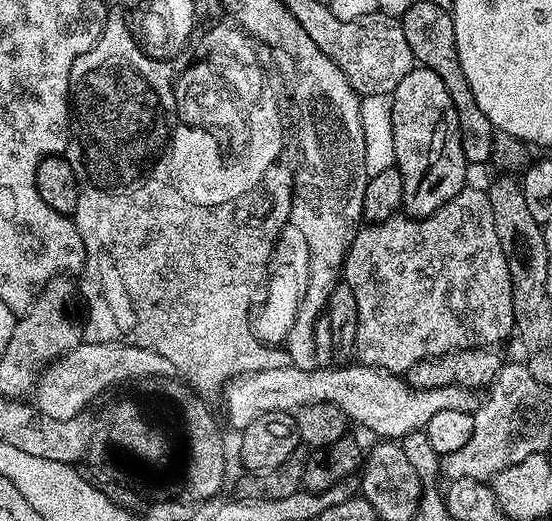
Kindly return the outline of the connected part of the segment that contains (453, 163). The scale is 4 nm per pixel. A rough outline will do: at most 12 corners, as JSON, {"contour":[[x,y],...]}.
{"contour":[[434,71],[390,94],[403,212],[468,184],[458,111]]}

